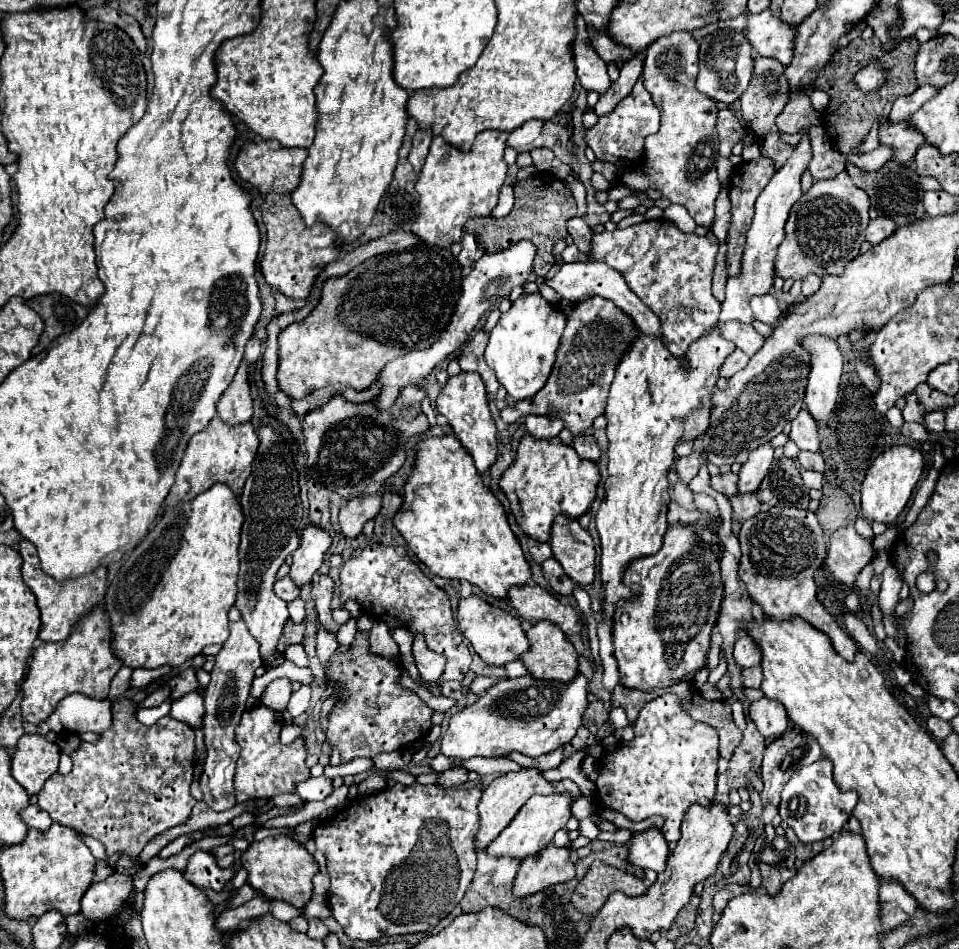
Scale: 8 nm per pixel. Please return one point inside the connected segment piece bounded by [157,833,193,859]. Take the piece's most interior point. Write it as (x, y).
(180, 843)

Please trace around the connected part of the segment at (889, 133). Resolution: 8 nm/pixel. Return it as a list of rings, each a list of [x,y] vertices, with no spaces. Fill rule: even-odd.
[[[903,121],[903,123],[897,123],[897,125],[889,125],[889,123],[883,123],[879,127],[879,143],[881,145],[889,145],[893,149],[893,161],[897,161],[899,165],[909,165],[915,151],[919,149],[919,145],[923,143],[925,139],[909,129],[909,125]]]

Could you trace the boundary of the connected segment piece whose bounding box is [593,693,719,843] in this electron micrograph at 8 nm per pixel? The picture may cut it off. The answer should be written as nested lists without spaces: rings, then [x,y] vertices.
[[[665,693],[651,703],[647,703],[639,719],[633,725],[635,737],[631,741],[619,741],[613,751],[605,751],[599,761],[599,773],[595,783],[595,803],[599,809],[613,809],[623,813],[629,821],[637,823],[647,817],[659,815],[665,819],[661,833],[669,843],[675,843],[681,837],[681,821],[685,819],[685,811],[689,805],[711,805],[715,797],[715,781],[717,781],[717,731],[705,723],[693,721],[679,705],[673,693]]]

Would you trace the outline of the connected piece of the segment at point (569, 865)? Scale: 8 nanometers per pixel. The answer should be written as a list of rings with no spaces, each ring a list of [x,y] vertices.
[[[549,845],[541,857],[529,857],[529,861],[521,861],[519,873],[513,881],[513,897],[523,899],[557,883],[571,881],[575,877],[575,865],[569,855],[569,847]]]

